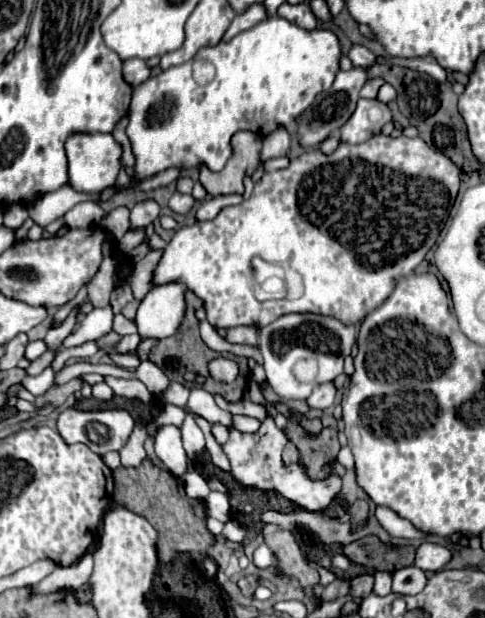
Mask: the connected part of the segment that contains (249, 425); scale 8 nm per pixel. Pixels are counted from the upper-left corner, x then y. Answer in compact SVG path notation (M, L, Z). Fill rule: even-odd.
M233 415L233 423L235 423L235 427L239 427L239 431L247 431L247 433L259 429L259 421L257 419L249 419L249 417Z

